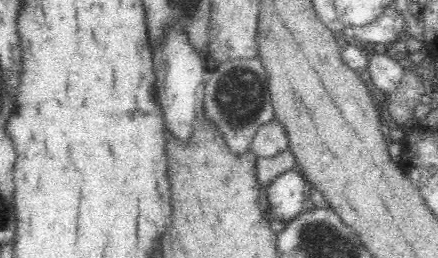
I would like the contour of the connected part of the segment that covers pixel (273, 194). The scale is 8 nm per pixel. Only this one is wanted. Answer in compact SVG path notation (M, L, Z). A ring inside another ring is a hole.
M295 168L274 177L265 186L269 212L264 217L270 221L270 226L277 228L278 222L288 222L301 212L306 181Z

